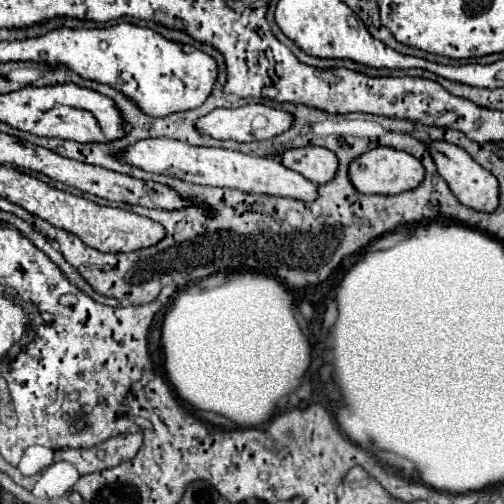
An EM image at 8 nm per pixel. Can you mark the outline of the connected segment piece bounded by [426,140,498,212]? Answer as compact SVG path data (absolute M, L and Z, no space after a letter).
M428 140L426 146L438 168L438 174L448 182L452 194L464 206L480 210L480 212L492 212L498 206L498 180L488 170L484 170L480 164L476 164L466 150L450 142L444 142L444 140Z

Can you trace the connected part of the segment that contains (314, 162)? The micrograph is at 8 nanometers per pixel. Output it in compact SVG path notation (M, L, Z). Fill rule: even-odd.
M320 146L284 150L280 162L286 164L286 168L294 168L294 172L306 176L308 180L314 180L314 184L330 182L338 168L334 152Z

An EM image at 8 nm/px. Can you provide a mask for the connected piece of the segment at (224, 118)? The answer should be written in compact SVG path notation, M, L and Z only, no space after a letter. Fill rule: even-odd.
M248 104L236 110L228 110L228 108L216 108L210 114L206 114L204 118L198 120L196 128L202 134L208 134L216 140L236 140L236 142L252 142L256 140L268 140L274 138L282 132L286 132L290 126L294 124L294 116L290 112L284 110L276 110L276 108L268 108L264 104Z

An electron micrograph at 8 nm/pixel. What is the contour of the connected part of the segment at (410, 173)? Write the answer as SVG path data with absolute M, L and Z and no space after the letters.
M386 146L372 148L350 162L348 178L362 194L400 194L416 188L424 178L424 166L410 154Z

